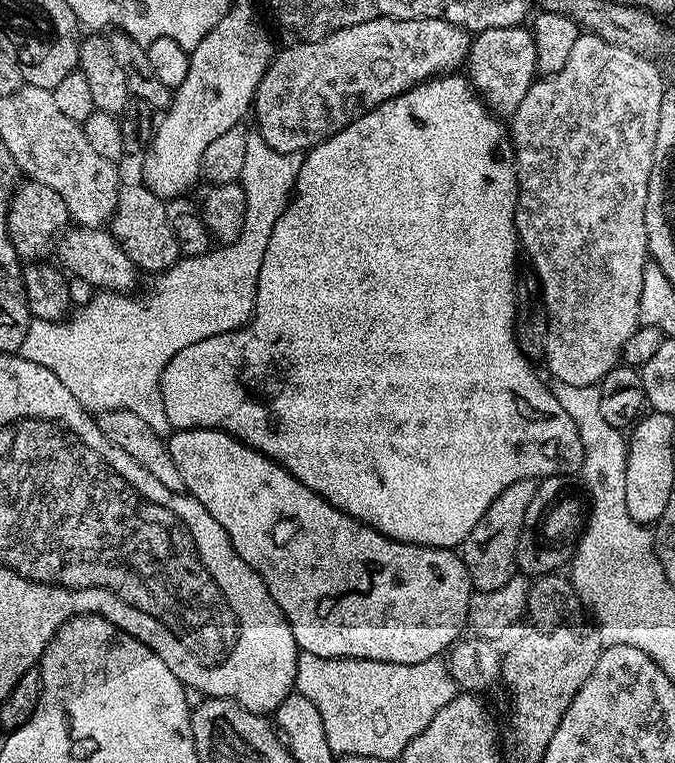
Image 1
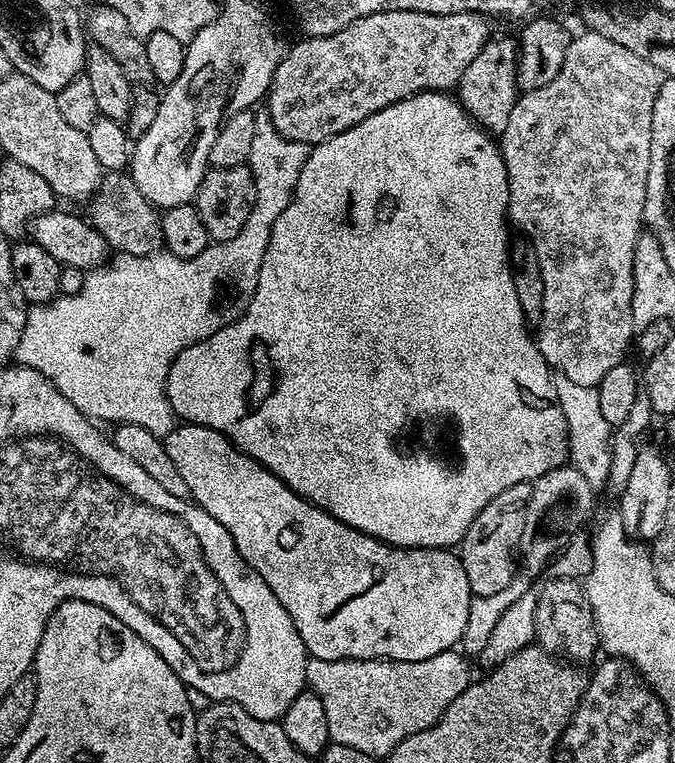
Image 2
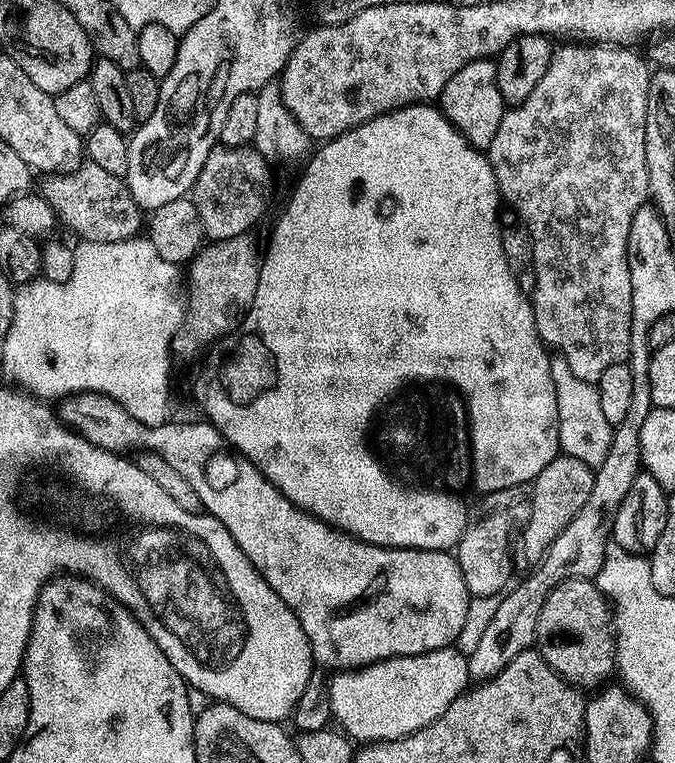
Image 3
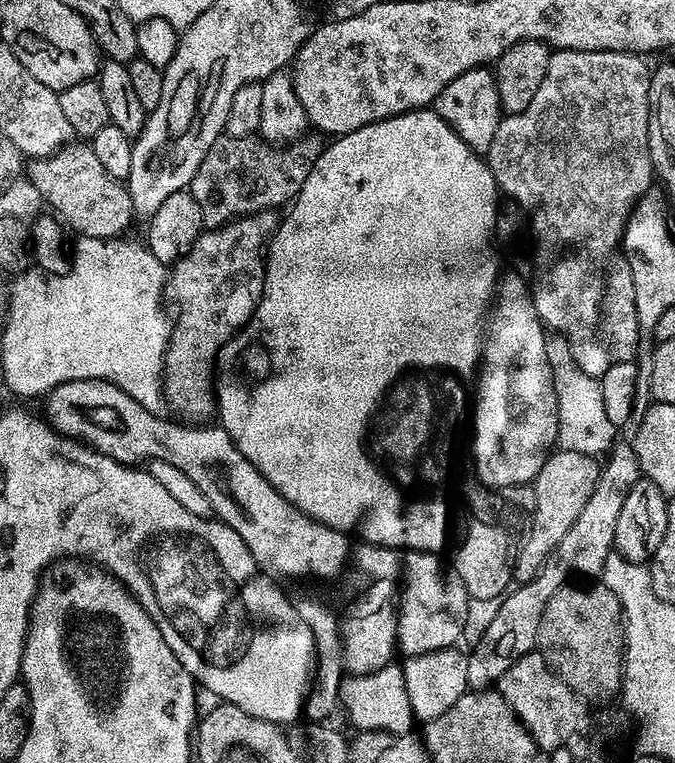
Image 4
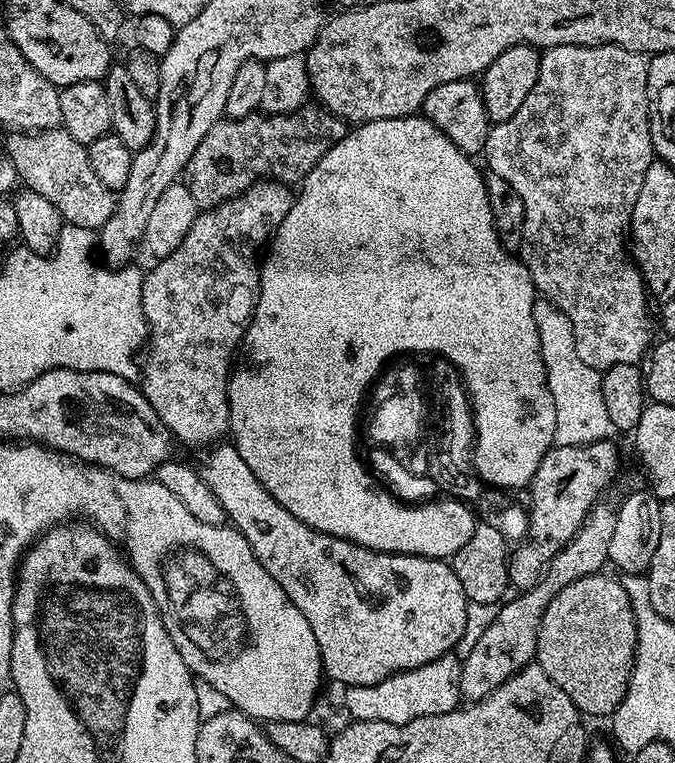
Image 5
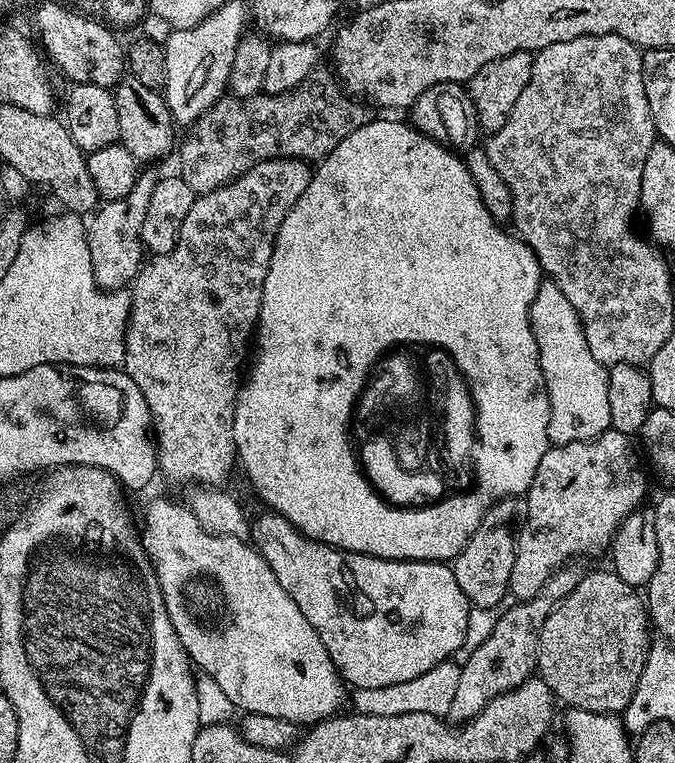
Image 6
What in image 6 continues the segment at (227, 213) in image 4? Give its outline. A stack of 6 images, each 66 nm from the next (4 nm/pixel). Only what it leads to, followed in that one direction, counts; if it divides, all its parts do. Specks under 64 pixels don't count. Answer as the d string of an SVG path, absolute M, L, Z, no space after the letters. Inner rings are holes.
M318 68L314 72L310 73L305 80L300 83L298 87L289 92L277 92L275 94L261 94L258 96L246 96L239 97L231 94L225 94L221 96L218 103L213 108L208 109L206 114L202 114L196 119L195 124L191 125L188 137L184 141L179 141L178 152L180 148L180 168L178 168L178 174L186 182L186 186L190 186L190 190L194 190L198 194L203 194L205 192L213 192L218 190L222 186L226 186L234 178L238 178L246 170L250 170L258 162L263 160L279 160L281 158L285 160L306 160L309 162L318 162L324 157L328 156L331 150L334 150L338 146L339 142L342 142L347 135L352 134L354 130L360 129L362 125L367 124L370 119L370 113L367 112L365 106L362 104L363 101L359 99L352 99L340 92L316 92L316 75L326 76L329 73L329 69Z

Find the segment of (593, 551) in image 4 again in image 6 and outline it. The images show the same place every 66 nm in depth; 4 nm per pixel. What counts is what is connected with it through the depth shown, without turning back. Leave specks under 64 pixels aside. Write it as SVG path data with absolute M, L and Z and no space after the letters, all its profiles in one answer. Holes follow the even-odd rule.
M569 562L562 568L557 568L556 573L538 590L538 594L529 600L521 600L505 607L502 618L495 623L494 630L486 638L486 642L474 650L470 660L466 662L458 674L458 690L454 694L454 706L450 706L447 719L453 725L462 726L468 720L472 720L494 698L522 686L529 676L537 671L536 655L538 654L538 642L542 634L542 626L546 618L582 582L586 575L585 569L579 568L579 563Z

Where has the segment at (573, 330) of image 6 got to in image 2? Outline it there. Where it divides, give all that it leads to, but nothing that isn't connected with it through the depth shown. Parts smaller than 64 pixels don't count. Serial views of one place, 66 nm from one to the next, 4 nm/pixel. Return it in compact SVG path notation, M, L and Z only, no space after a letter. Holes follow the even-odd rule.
M559 374L553 375L554 390L558 394L558 406L562 406L562 414L566 414L566 430L568 431L568 458L571 467L578 470L578 474L582 474L582 478L586 478L586 482L590 482L593 490L600 490L608 483L608 475L610 474L610 452L612 450L612 434L614 425L606 422L606 418L602 418L602 409L598 403L598 394L595 388L583 388L574 382L570 382L570 378Z

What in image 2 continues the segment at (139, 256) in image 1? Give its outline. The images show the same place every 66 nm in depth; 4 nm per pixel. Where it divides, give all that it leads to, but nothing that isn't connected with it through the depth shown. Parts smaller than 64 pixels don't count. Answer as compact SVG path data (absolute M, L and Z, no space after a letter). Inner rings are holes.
M118 172L107 173L101 179L92 202L88 212L86 211L87 219L102 234L109 249L125 256L150 256L161 247L161 213L144 197L142 190L138 190L131 175Z

